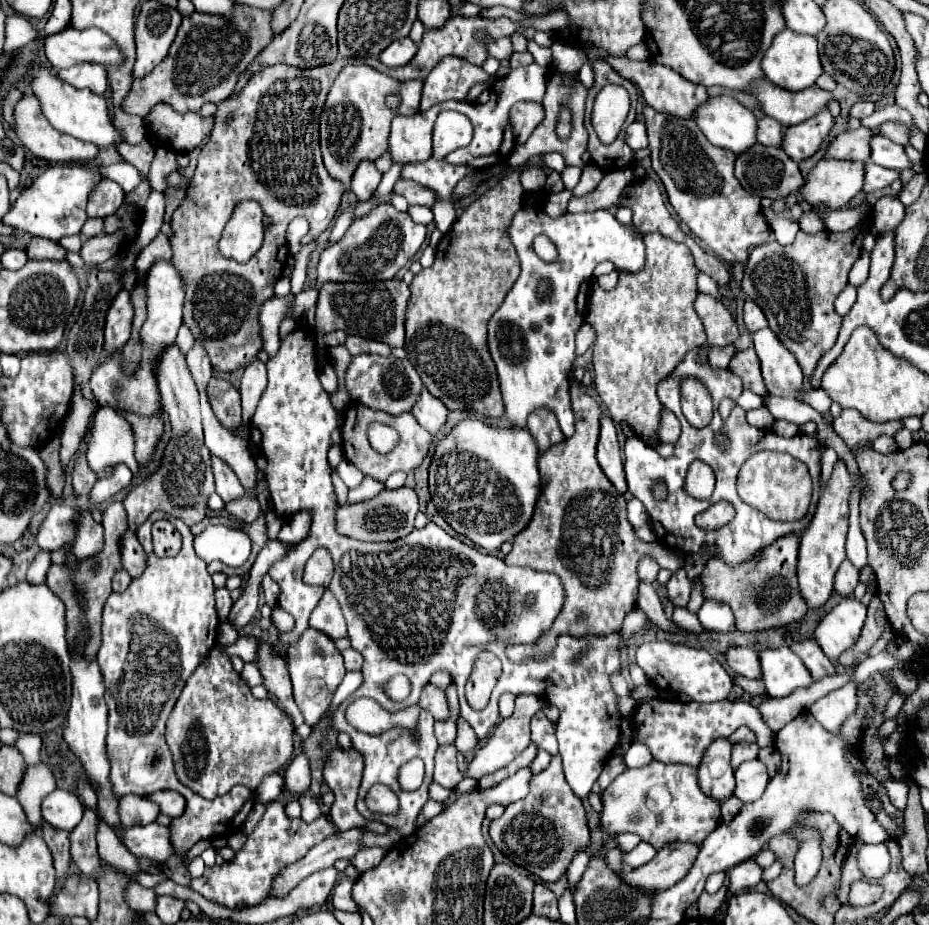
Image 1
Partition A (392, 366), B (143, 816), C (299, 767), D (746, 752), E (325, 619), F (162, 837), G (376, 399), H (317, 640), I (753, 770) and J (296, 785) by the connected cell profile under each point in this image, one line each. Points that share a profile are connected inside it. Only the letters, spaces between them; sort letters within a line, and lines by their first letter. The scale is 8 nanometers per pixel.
A G
B
C J
D
E
F
H
I

